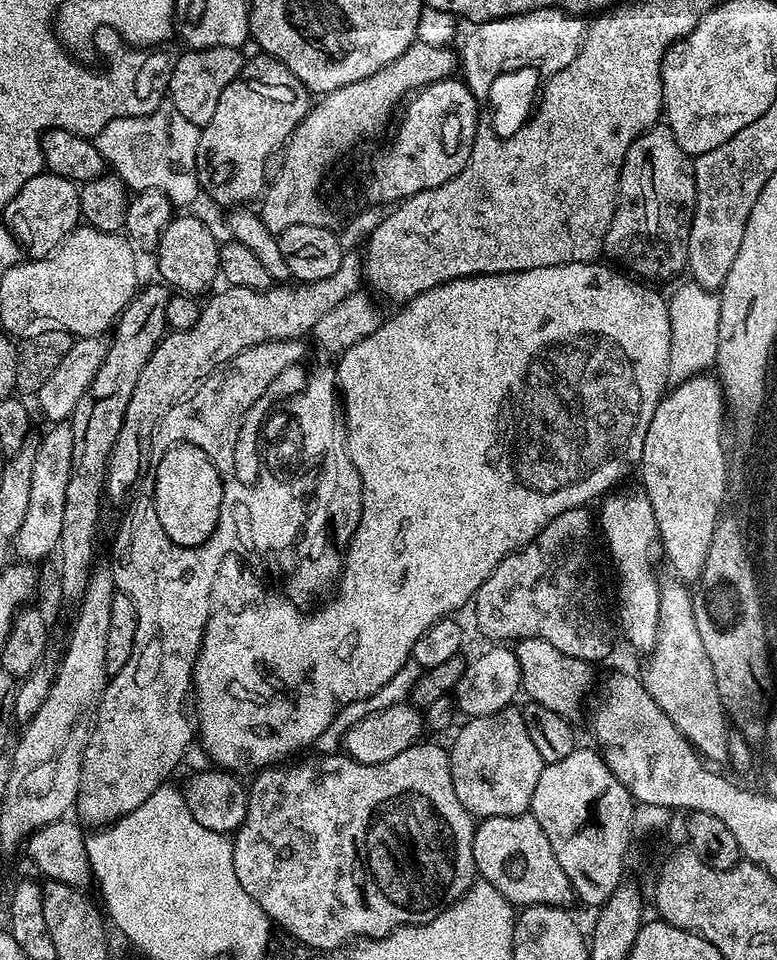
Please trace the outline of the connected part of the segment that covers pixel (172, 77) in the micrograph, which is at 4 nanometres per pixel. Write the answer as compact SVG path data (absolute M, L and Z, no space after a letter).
M198 48L185 51L185 56L175 57L172 71L168 74L167 99L171 107L186 118L186 122L194 122L203 126L214 118L214 110L218 106L218 98L222 98L222 90L234 82L234 78L242 70L246 59L245 53L240 48Z

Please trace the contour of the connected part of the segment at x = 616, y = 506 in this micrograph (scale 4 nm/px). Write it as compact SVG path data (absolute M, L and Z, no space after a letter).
M636 490L636 492L616 492L613 491L611 495L603 501L604 505L600 508L600 516L598 512L598 528L604 531L604 536L608 539L608 552L612 555L612 560L616 563L616 572L620 575L620 624L618 620L618 628L624 631L624 636L633 644L636 648L641 648L644 654L651 653L653 646L656 644L656 635L658 634L658 606L660 605L660 585L661 581L656 580L656 576L652 573L652 547L657 547L658 544L658 533L656 531L656 519L654 518L654 510L652 509L651 502L648 501L647 496L644 495L643 491Z

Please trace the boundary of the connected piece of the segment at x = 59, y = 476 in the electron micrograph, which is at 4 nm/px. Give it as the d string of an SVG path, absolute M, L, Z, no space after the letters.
M56 422L40 444L35 445L34 474L30 478L30 506L26 506L26 516L22 518L22 526L18 526L18 534L14 552L21 561L37 562L43 556L57 551L62 534L62 513L66 506L66 482L70 482L70 466L74 458L74 430L71 423Z

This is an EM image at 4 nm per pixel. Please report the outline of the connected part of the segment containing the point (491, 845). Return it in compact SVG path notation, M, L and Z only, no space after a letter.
M531 814L481 819L472 833L472 860L479 879L494 886L514 906L553 904L555 908L563 908L574 900L572 880L558 866L558 858L554 858L542 826Z

